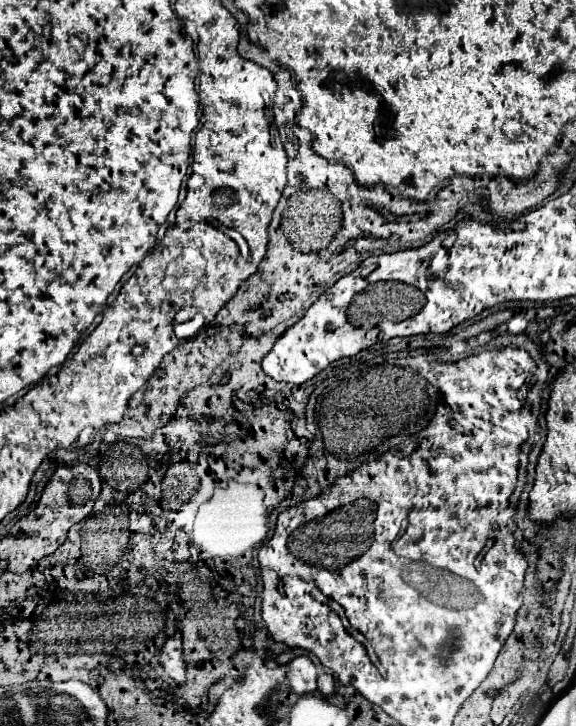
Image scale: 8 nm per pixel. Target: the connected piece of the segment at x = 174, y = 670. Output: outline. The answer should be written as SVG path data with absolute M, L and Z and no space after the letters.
M174 632L162 644L158 652L158 662L166 670L166 674L178 684L186 684L186 660L182 656L182 634Z

